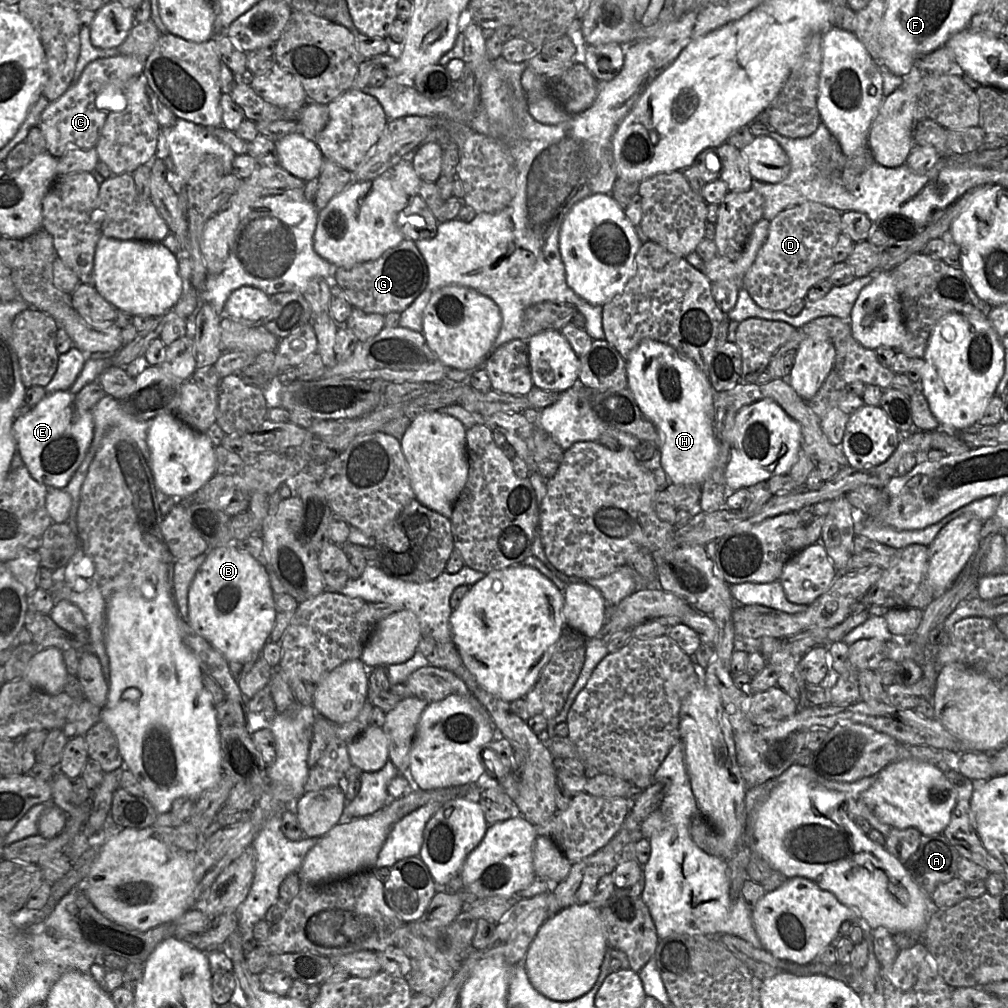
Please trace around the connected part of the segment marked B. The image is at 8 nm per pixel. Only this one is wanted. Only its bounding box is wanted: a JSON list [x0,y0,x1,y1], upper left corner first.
[188,545,276,664]

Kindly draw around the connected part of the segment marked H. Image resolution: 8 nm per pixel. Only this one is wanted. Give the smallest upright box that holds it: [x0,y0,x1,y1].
[626,339,719,485]

